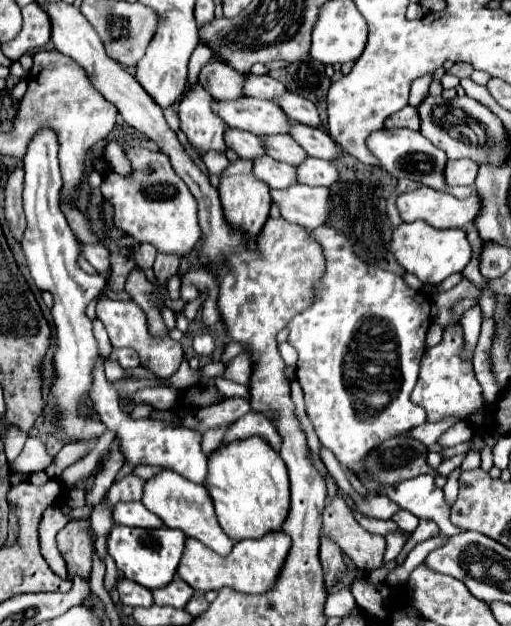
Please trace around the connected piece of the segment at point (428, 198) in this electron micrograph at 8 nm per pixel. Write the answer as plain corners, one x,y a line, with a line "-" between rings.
418,187
414,191
402,193
396,199
402,221
426,221
436,229
464,229
480,211
480,199
474,191
468,199
456,199
446,191
436,191
430,187

